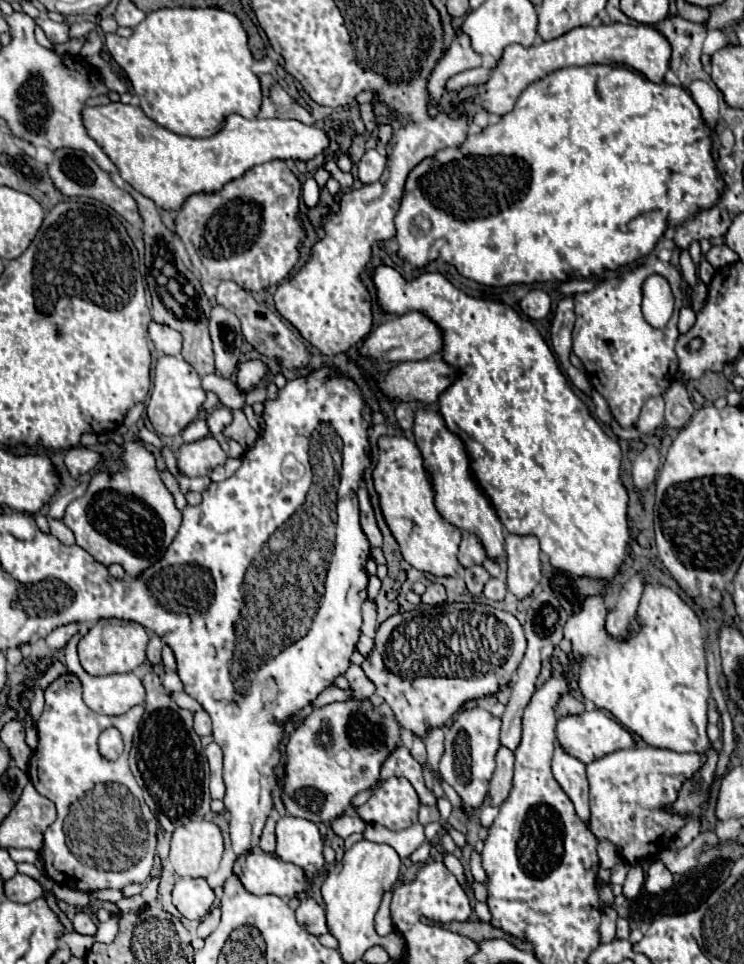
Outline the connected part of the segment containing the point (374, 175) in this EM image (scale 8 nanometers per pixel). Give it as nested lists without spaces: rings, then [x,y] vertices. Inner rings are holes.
[[[368,149],[360,163],[358,163],[358,177],[362,183],[376,183],[380,177],[382,177],[382,171],[384,171],[384,165],[386,165],[386,155],[376,151],[376,149]]]

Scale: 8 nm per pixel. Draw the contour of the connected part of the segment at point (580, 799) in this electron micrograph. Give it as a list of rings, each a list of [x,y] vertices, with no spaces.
[[[558,745],[554,747],[554,759],[552,759],[552,773],[558,785],[564,789],[564,793],[574,803],[576,815],[580,821],[590,825],[590,809],[588,809],[588,779],[586,779],[586,765],[578,759],[566,755]]]

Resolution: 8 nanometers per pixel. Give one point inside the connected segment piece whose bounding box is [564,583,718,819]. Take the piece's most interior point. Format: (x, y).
(654, 682)

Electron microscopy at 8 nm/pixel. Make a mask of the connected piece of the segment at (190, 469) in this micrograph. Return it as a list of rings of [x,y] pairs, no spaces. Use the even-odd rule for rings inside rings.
[[[210,435],[204,439],[198,439],[194,443],[184,443],[176,455],[178,469],[186,477],[210,475],[212,467],[224,465],[226,459],[228,459],[228,455],[222,451],[220,443]]]

